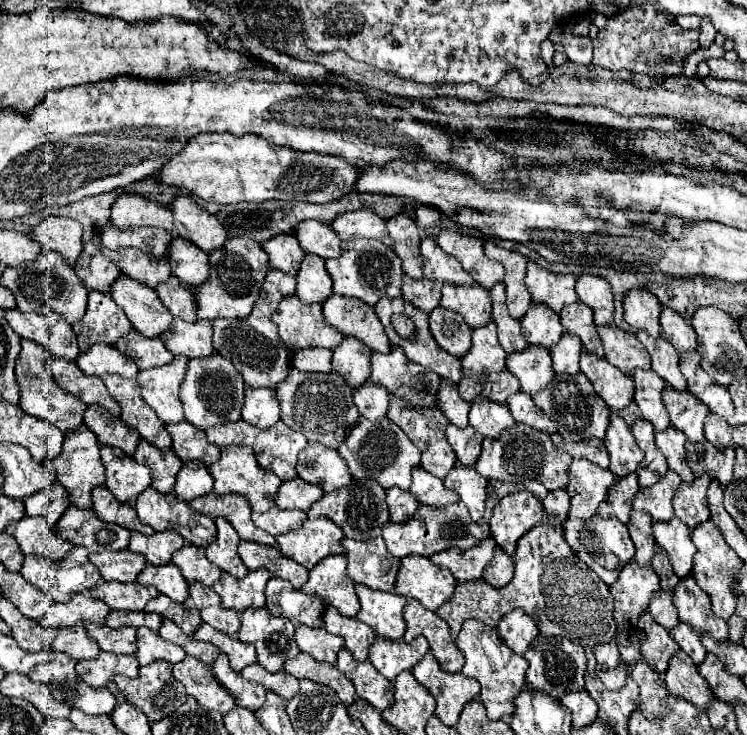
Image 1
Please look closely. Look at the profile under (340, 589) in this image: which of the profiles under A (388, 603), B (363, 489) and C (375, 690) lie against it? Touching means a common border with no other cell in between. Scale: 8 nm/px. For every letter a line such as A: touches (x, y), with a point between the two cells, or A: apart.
A: touches (357, 599)
B: apart
C: apart

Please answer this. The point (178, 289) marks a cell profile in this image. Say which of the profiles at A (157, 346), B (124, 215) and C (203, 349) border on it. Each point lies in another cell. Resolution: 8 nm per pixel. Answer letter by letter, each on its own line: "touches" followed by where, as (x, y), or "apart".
A: apart
B: apart
C: touches (185, 320)

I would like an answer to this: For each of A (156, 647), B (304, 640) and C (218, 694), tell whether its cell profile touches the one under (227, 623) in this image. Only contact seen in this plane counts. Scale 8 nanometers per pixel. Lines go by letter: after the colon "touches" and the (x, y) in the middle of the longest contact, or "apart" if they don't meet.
A: apart
B: apart
C: apart

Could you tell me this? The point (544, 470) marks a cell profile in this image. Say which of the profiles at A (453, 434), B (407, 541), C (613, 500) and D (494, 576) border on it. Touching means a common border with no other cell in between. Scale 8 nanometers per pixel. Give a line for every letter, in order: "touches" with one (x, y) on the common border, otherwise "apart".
A: touches (479, 452)
B: touches (505, 481)
C: apart
D: apart

